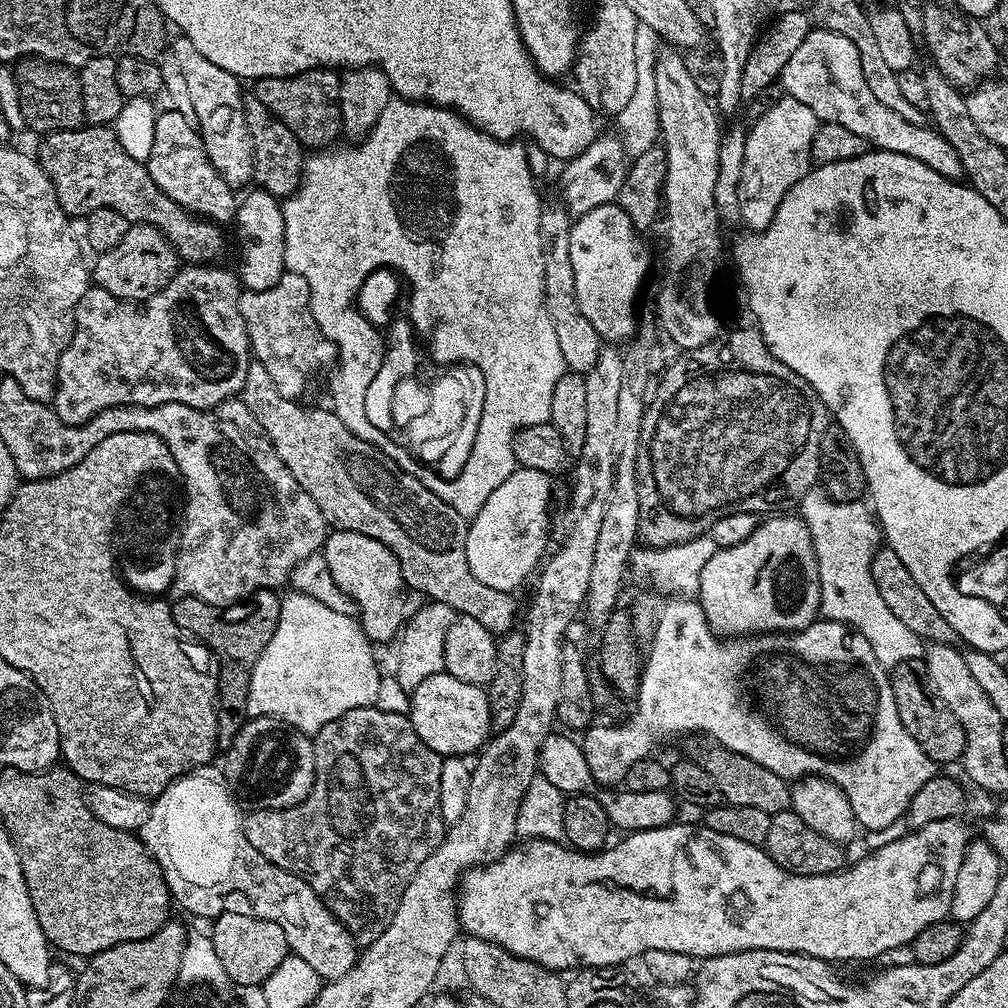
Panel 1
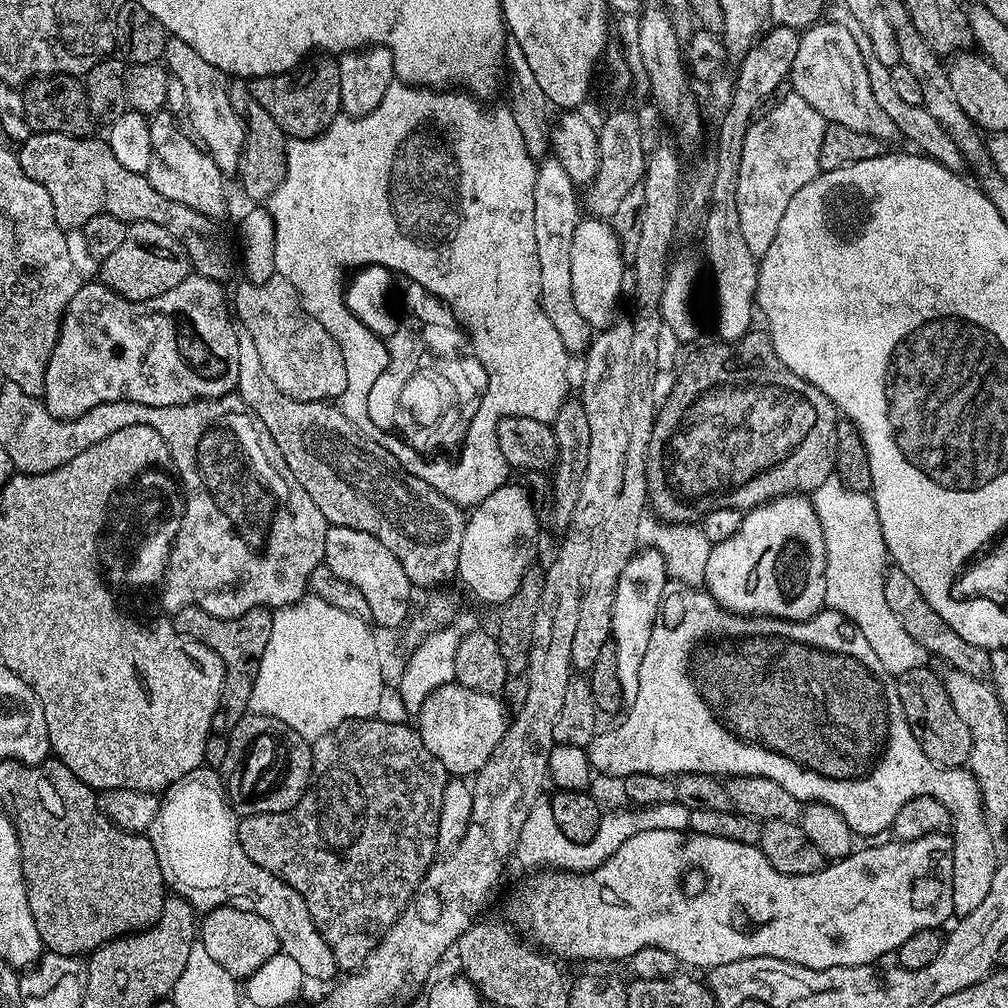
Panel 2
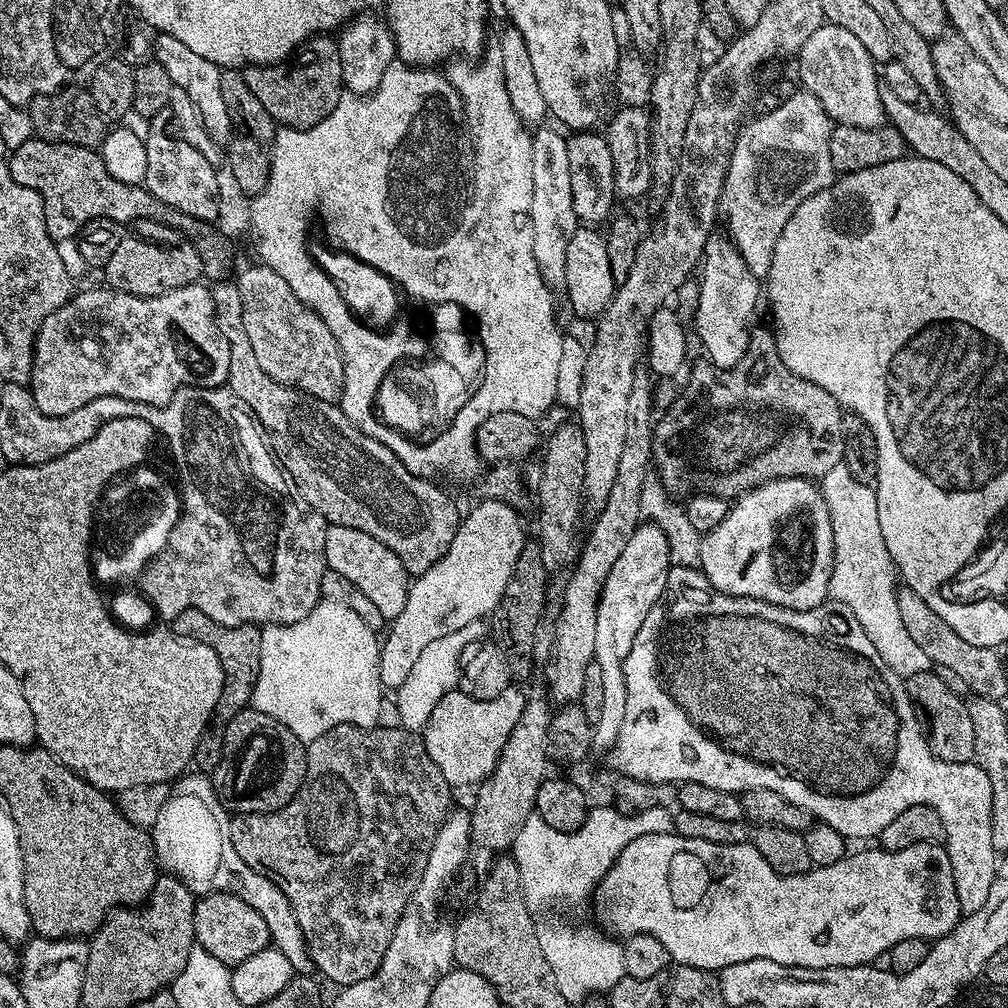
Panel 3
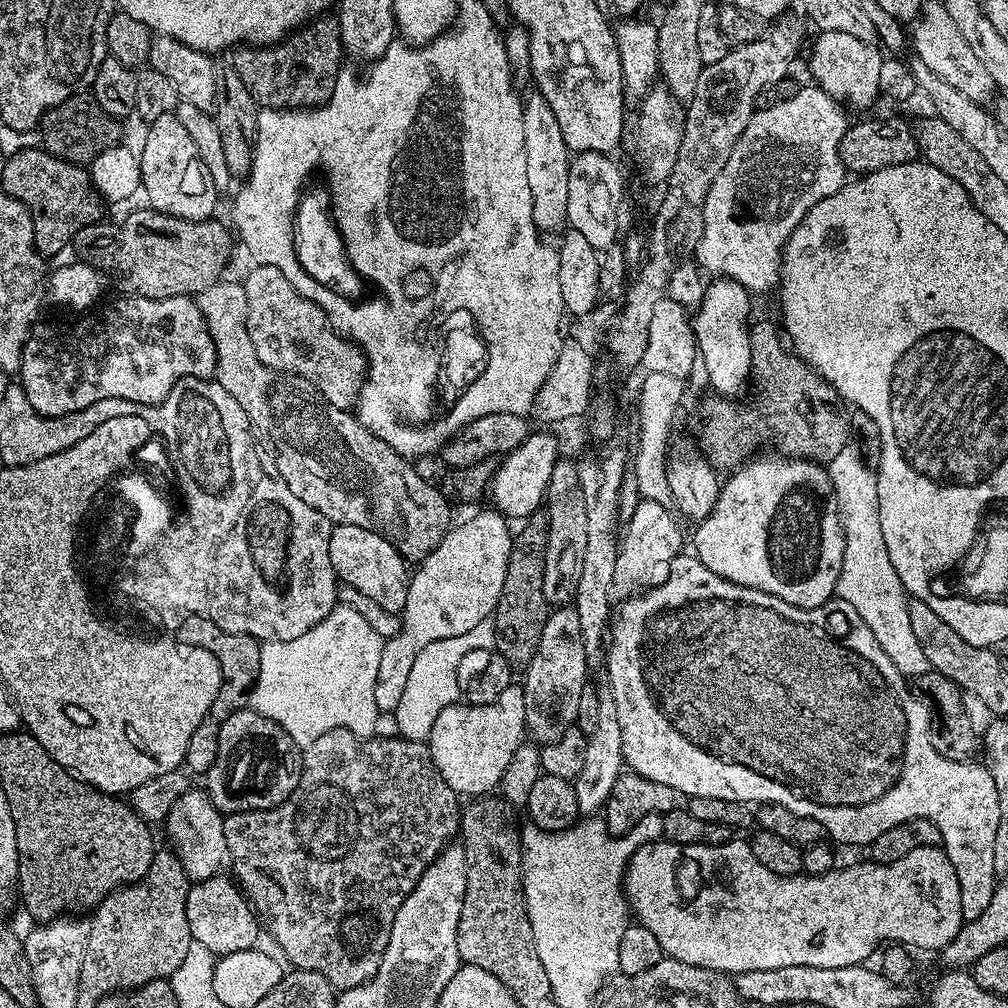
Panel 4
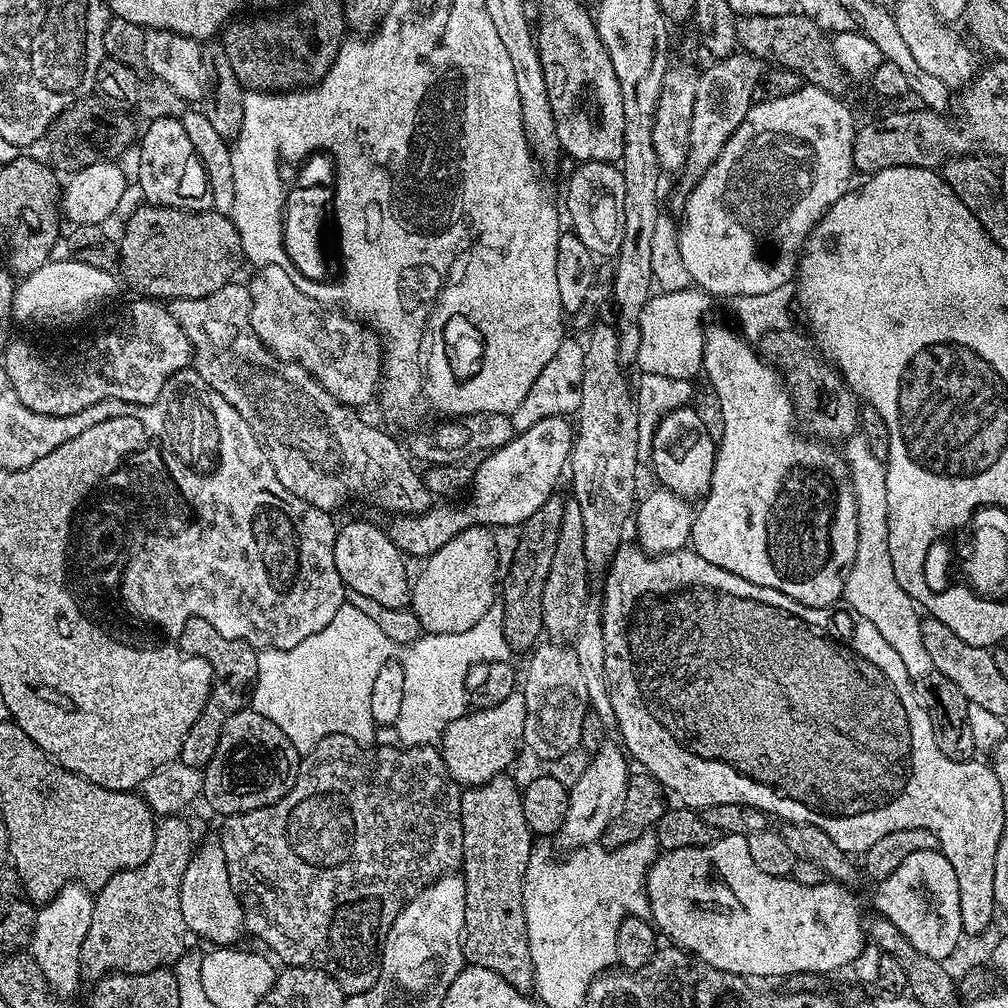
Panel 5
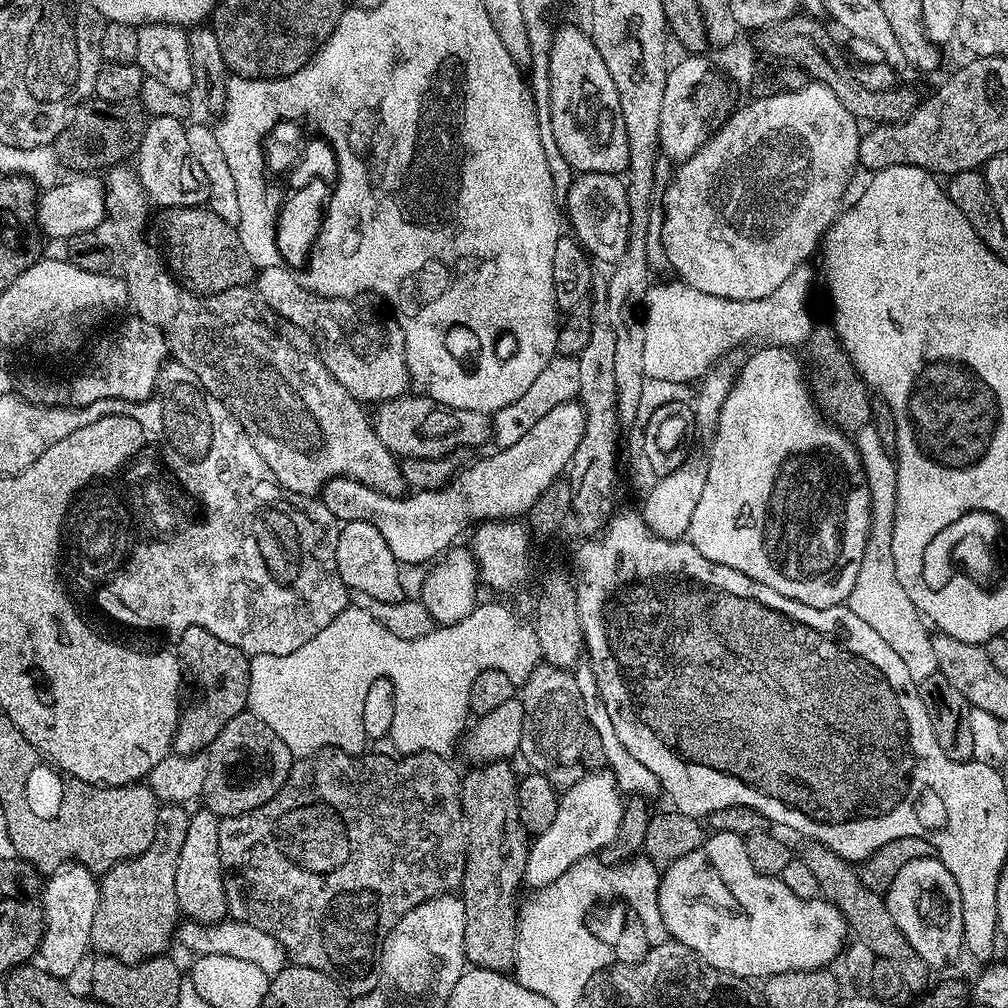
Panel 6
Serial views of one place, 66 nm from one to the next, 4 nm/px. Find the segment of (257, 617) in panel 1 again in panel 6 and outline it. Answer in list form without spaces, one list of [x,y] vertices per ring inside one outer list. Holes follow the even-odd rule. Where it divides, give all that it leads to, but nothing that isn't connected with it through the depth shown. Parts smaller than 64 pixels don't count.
[[[190,626],[182,630],[178,634],[178,640],[178,655],[187,671],[196,675],[201,692],[197,694],[196,701],[189,708],[187,705],[180,713],[180,721],[172,739],[172,752],[178,756],[194,756],[209,748],[214,738],[222,734],[222,726],[226,726],[230,718],[247,709],[250,657],[238,650],[238,646],[230,646],[230,642],[214,638],[214,634],[210,634],[210,630],[202,630],[202,626]]]

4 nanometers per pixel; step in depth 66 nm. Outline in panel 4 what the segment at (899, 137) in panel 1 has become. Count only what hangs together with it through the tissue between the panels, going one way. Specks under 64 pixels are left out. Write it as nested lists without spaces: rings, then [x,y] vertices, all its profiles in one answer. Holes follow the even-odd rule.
[[[820,32],[812,44],[812,76],[815,87],[841,105],[852,108],[868,108],[880,96],[878,70],[882,70],[885,57],[876,44],[867,44],[850,34]]]

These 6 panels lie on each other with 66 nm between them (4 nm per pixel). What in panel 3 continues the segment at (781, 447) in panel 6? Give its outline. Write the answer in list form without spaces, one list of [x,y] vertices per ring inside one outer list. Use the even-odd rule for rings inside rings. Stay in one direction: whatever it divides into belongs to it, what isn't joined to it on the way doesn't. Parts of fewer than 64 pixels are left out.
[[[713,234],[706,242],[699,269],[700,297],[696,300],[696,336],[708,351],[707,359],[721,368],[732,368],[746,354],[752,300],[761,299],[762,284],[749,270],[727,235]],[[782,478],[771,480],[757,488],[751,488],[742,496],[735,497],[734,503],[729,507],[726,518],[714,526],[714,530],[703,533],[700,542],[700,563],[699,571],[704,571],[704,576],[711,587],[717,588],[731,596],[749,596],[755,600],[765,600],[774,606],[786,606],[790,610],[810,610],[814,606],[825,603],[829,599],[828,587],[832,577],[834,566],[834,530],[830,526],[830,510],[826,506],[824,496],[820,493],[819,487],[811,480],[802,478]]]

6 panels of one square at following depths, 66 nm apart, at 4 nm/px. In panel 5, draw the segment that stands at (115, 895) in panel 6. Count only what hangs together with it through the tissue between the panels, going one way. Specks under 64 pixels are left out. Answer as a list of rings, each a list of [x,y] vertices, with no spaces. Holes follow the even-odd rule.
[[[183,815],[159,817],[154,834],[154,850],[150,850],[150,858],[146,858],[142,866],[114,874],[114,878],[110,878],[110,882],[106,882],[106,886],[102,886],[95,893],[90,914],[90,930],[86,930],[86,938],[80,951],[80,963],[87,975],[89,972],[92,978],[99,978],[107,976],[109,972],[142,974],[175,965],[184,955],[184,939],[189,939],[190,933],[182,918],[180,887],[182,874],[186,874],[186,866],[194,851],[192,830],[184,819]]]

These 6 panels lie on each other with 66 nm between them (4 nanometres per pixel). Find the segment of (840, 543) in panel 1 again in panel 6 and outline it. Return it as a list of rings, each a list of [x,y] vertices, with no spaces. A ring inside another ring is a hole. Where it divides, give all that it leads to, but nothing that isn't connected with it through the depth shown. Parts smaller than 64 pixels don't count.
[[[874,427],[859,428],[854,434],[854,443],[870,490],[872,521],[866,554],[862,554],[862,567],[858,570],[858,579],[854,582],[854,590],[850,590],[846,606],[854,610],[854,614],[858,614],[862,622],[868,623],[890,645],[890,650],[894,650],[894,654],[902,658],[906,670],[910,670],[910,678],[919,682],[938,669],[929,625],[914,602],[910,602],[910,597],[906,595],[906,590],[902,590],[894,574],[892,535],[898,494],[896,462],[890,449],[882,446],[882,438],[878,438],[878,430]]]

